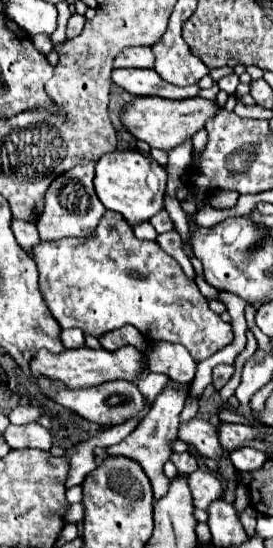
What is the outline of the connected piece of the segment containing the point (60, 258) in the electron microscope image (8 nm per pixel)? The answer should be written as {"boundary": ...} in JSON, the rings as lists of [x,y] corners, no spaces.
{"boundary":[[[106,211],[106,213],[102,215],[102,219],[100,219],[100,223],[98,223],[98,227],[96,227],[96,235],[84,237],[84,239],[64,237],[64,239],[56,239],[56,241],[40,241],[40,243],[36,243],[36,245],[32,247],[30,257],[34,259],[34,263],[36,263],[36,267],[38,267],[39,288],[40,291],[42,291],[42,297],[44,297],[48,309],[52,311],[54,319],[60,323],[62,329],[80,327],[86,335],[100,337],[100,335],[104,335],[104,333],[108,333],[108,331],[112,331],[112,329],[118,329],[118,327],[122,327],[122,325],[134,325],[148,341],[170,341],[170,343],[180,343],[180,345],[184,345],[184,347],[190,351],[190,355],[194,357],[194,361],[204,361],[206,357],[210,357],[210,355],[214,355],[216,351],[220,351],[222,347],[226,347],[226,345],[232,341],[232,337],[234,337],[234,335],[232,335],[232,325],[224,323],[224,321],[220,319],[220,315],[216,315],[216,313],[208,307],[206,297],[200,293],[200,289],[196,287],[196,283],[190,281],[190,279],[184,275],[180,263],[178,263],[174,257],[170,257],[168,253],[164,253],[156,241],[142,241],[142,239],[138,239],[138,237],[134,235],[132,227],[128,227],[128,223],[124,223],[124,217],[122,217],[120,213],[116,213],[116,211]]]}

